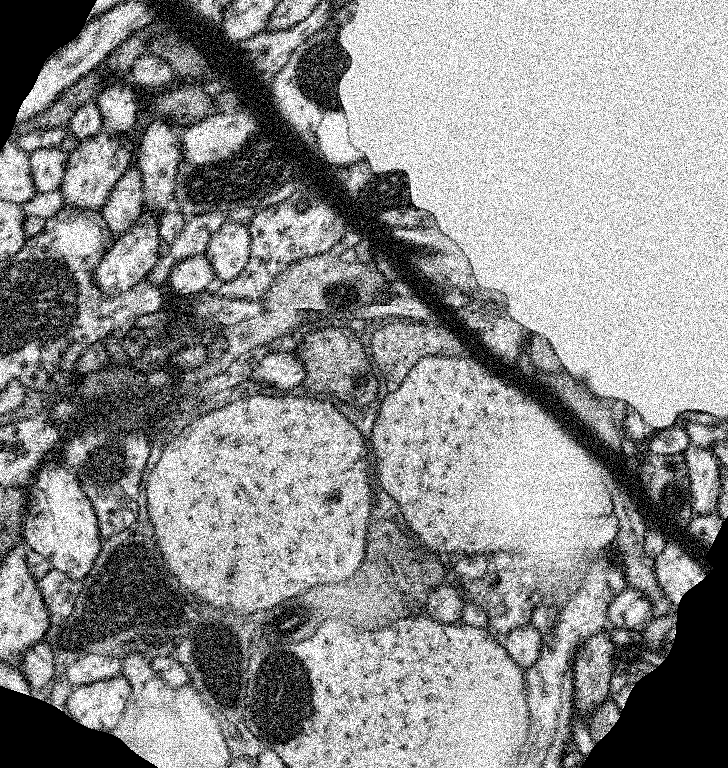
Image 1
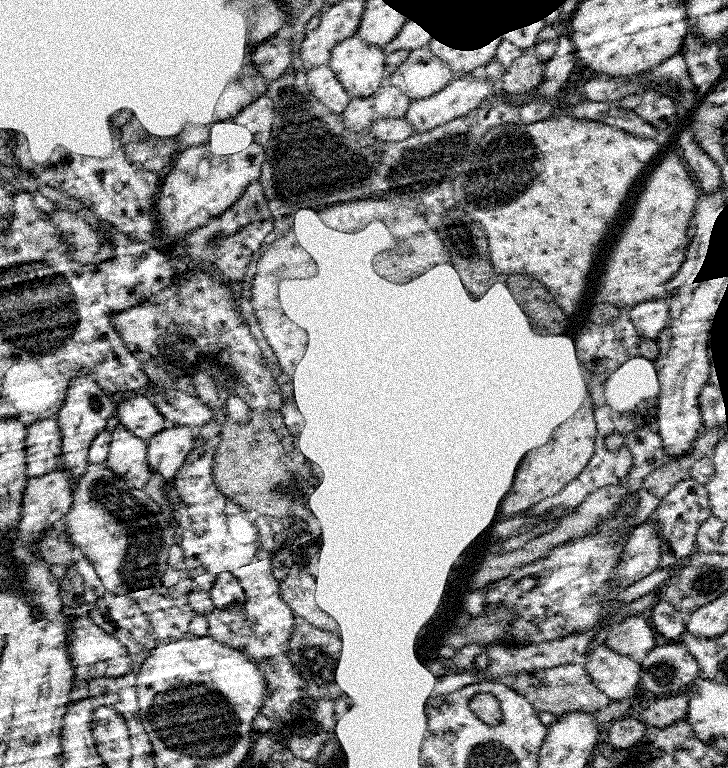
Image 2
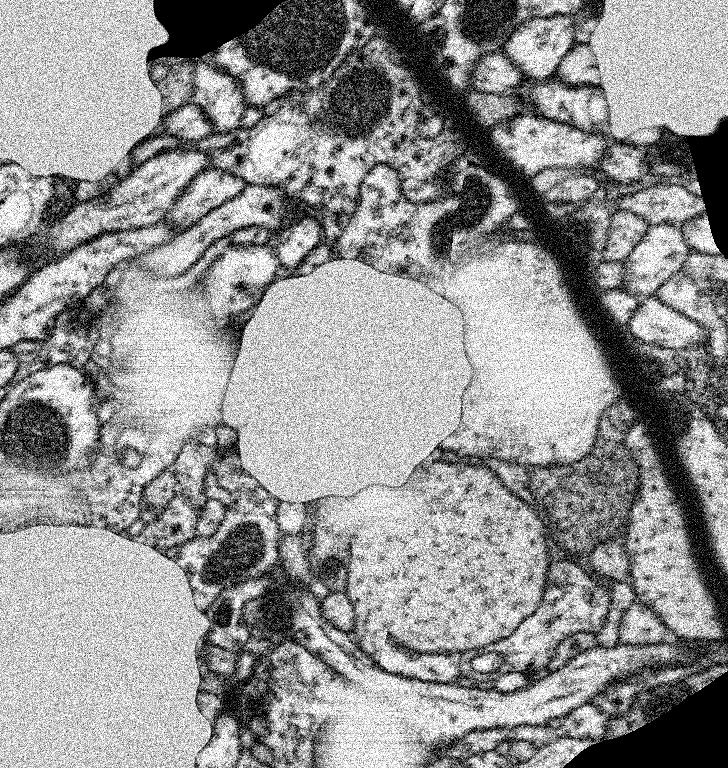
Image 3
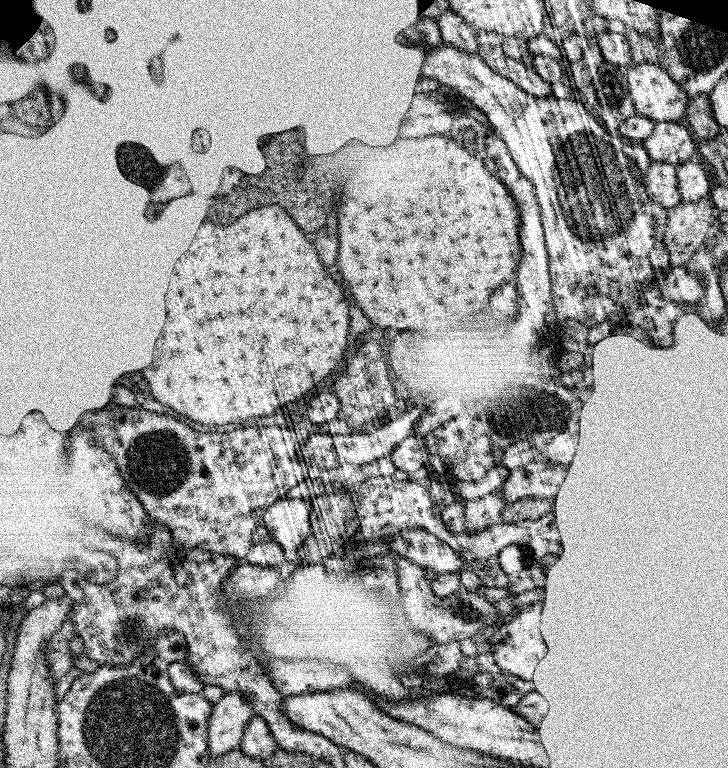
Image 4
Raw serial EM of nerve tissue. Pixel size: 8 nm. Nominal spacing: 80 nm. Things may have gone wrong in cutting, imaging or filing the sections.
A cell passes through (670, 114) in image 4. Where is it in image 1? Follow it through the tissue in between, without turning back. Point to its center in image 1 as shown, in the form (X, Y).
(704, 467)

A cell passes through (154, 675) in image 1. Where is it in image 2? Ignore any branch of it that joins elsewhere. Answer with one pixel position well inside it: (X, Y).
(390, 104)

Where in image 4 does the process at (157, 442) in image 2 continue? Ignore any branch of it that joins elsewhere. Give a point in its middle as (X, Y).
(287, 521)

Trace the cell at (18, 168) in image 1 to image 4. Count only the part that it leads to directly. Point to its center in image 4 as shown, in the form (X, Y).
(230, 716)

